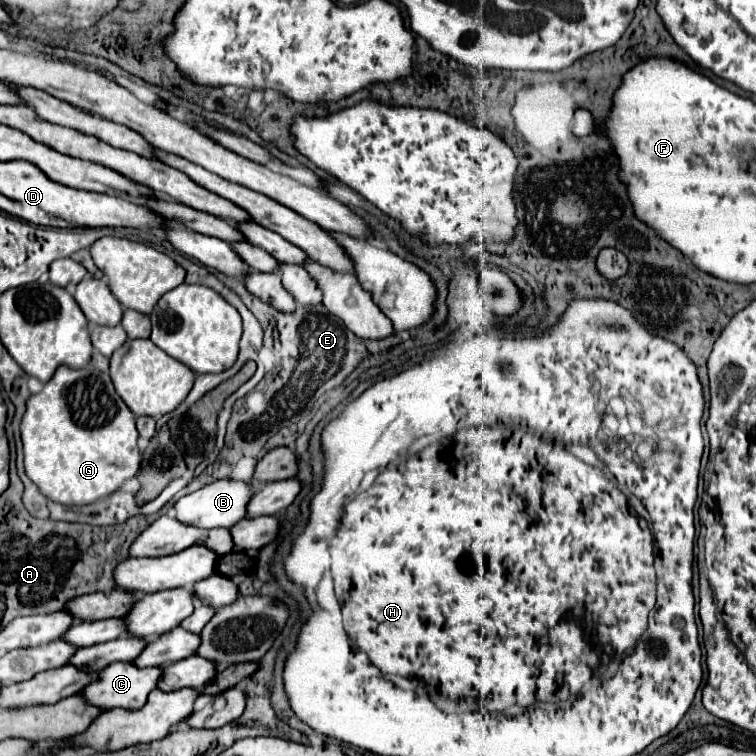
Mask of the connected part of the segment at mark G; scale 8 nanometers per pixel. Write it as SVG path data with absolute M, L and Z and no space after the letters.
M60 366L52 380L48 380L44 384L44 390L38 394L32 394L28 404L26 404L26 414L22 418L22 444L24 444L24 466L26 466L26 474L30 476L30 480L34 480L34 484L38 484L38 488L42 488L42 494L58 504L64 506L82 506L82 504L90 504L96 502L112 492L116 492L124 480L134 478L138 468L140 468L140 460L142 454L138 450L138 430L136 430L136 416L130 412L130 408L124 404L124 400L120 400L120 396L116 394L110 376L106 372L98 372L94 368L80 368L80 370L72 370L68 366Z

